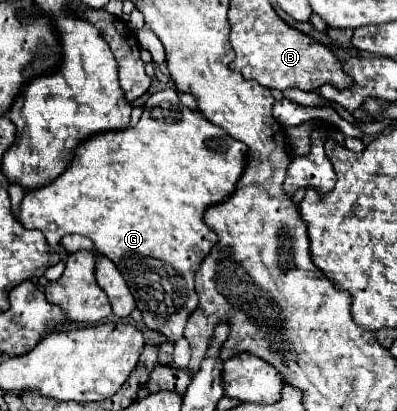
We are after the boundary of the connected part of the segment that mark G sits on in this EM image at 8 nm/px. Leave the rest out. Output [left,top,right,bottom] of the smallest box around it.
[18,89,248,341]

